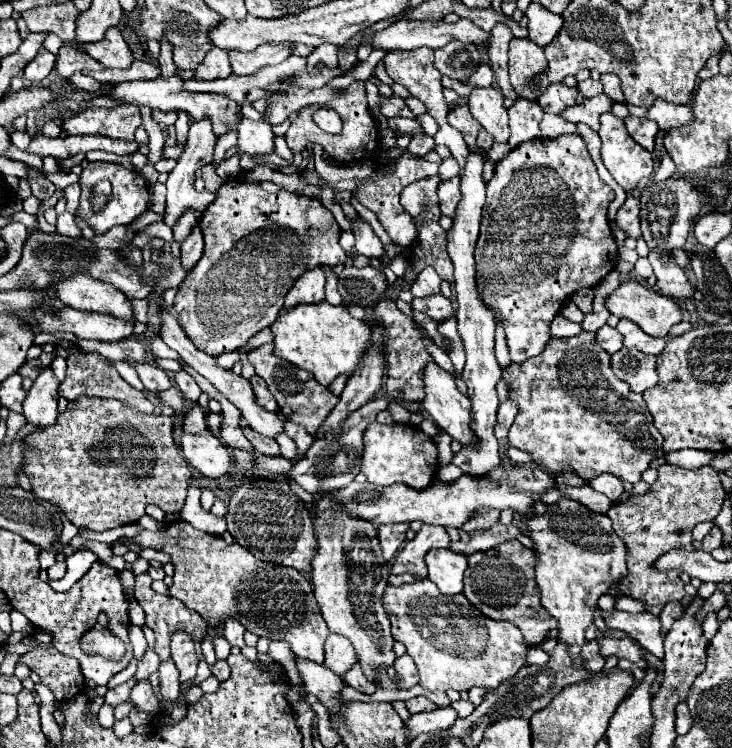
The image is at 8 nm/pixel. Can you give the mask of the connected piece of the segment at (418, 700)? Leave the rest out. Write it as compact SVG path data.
M425 696L409 698L409 700L405 700L405 706L407 706L407 710L409 710L411 714L417 714L417 712L431 712L431 710L437 708L437 706L435 706L431 700L427 700Z

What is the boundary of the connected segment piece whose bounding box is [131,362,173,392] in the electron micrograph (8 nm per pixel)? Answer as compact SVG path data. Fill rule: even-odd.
M131 362L131 364L137 368L139 378L145 384L147 390L163 392L163 390L169 390L173 386L173 382L167 376L167 372L161 370L157 364L135 364L135 362Z

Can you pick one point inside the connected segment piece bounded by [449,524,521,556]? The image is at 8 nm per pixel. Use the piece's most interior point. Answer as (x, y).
(498, 534)

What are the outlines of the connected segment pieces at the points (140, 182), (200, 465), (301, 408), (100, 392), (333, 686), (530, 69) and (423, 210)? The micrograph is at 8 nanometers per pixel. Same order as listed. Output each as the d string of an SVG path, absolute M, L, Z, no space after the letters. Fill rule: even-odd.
M91 162L91 164L87 164L87 168L83 168L79 212L81 212L81 216L87 218L87 222L93 228L113 228L117 224L131 224L139 214L143 214L147 210L147 206L149 206L149 186L141 172L129 170L123 164L115 164L115 162ZM105 178L113 184L111 196L109 196L107 204L103 206L103 210L93 210L93 206L91 206L93 186Z
M209 430L203 434L183 434L181 450L185 460L203 476L221 478L231 472L231 446L223 444Z
M273 342L263 344L261 348L251 350L247 354L247 358L249 358L251 366L255 368L257 376L261 376L267 382L267 386L269 386L271 394L275 396L275 400L279 404L279 410L285 414L285 418L295 422L295 424L303 424L309 430L309 434L313 434L323 424L325 416L335 408L339 398L333 396L329 392L329 388L321 388L307 372L301 372L299 368L293 368L291 364L285 364L285 360L277 358L273 348L275 348Z
M71 350L69 358L67 358L67 376L59 384L59 396L63 396L69 402L77 400L79 396L115 398L115 400L121 400L123 404L127 404L129 408L135 408L135 410L141 410L141 412L147 412L147 414L151 414L155 410L155 406L149 402L146 394L144 395L143 391L137 390L125 382L119 376L119 372L113 368L113 364L97 352L83 352L81 354L77 350Z
M295 658L295 662L297 662L297 672L303 680L303 688L307 690L307 694L315 694L329 712L337 712L341 704L337 694L343 688L341 676L329 670L325 664L317 664L313 660Z
M513 38L509 42L509 78L513 88L521 88L529 76L535 76L545 68L543 48L529 38Z
M433 176L433 178L425 178L425 180L419 180L419 182L413 182L409 184L403 192L401 192L401 206L411 214L415 216L415 222L417 222L417 240L413 242L411 246L411 252L415 256L415 268L417 272L421 272L425 266L433 266L437 270L437 274L447 280L447 282L453 282L453 264L449 260L449 254L447 254L447 248L445 248L445 230L439 226L439 201L437 196L437 188L440 184L439 176Z

